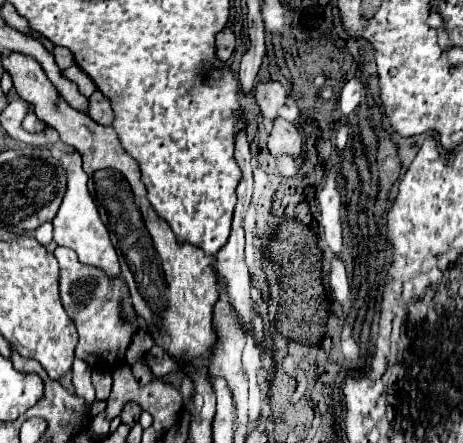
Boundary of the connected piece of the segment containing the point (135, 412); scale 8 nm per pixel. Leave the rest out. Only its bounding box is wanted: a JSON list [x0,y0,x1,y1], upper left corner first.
[119,402,141,426]

